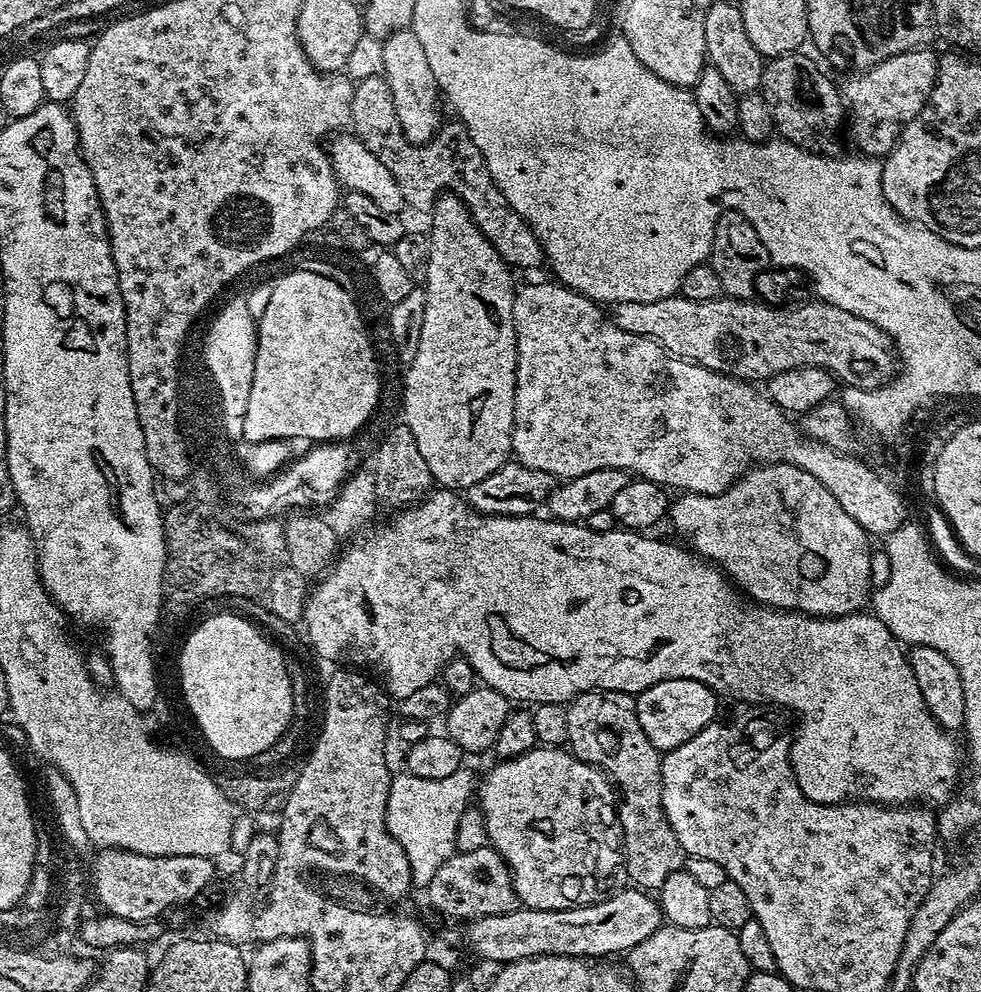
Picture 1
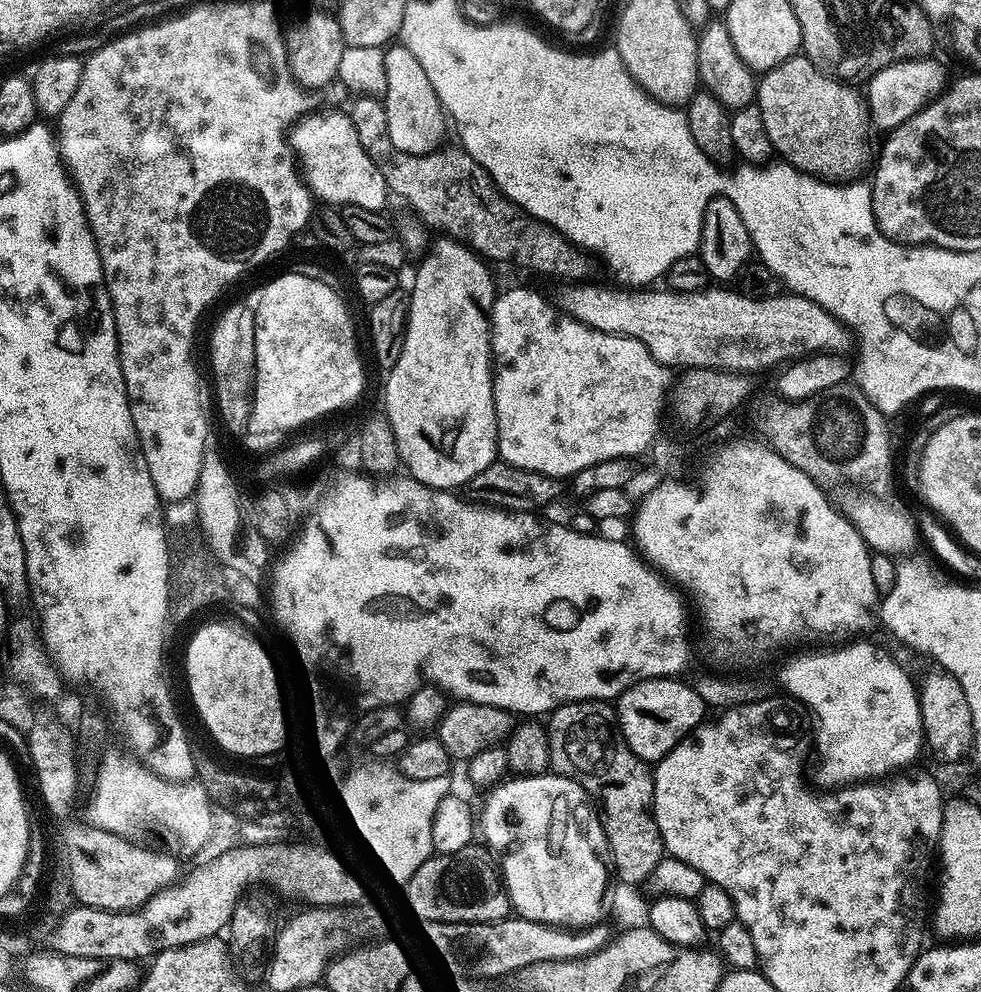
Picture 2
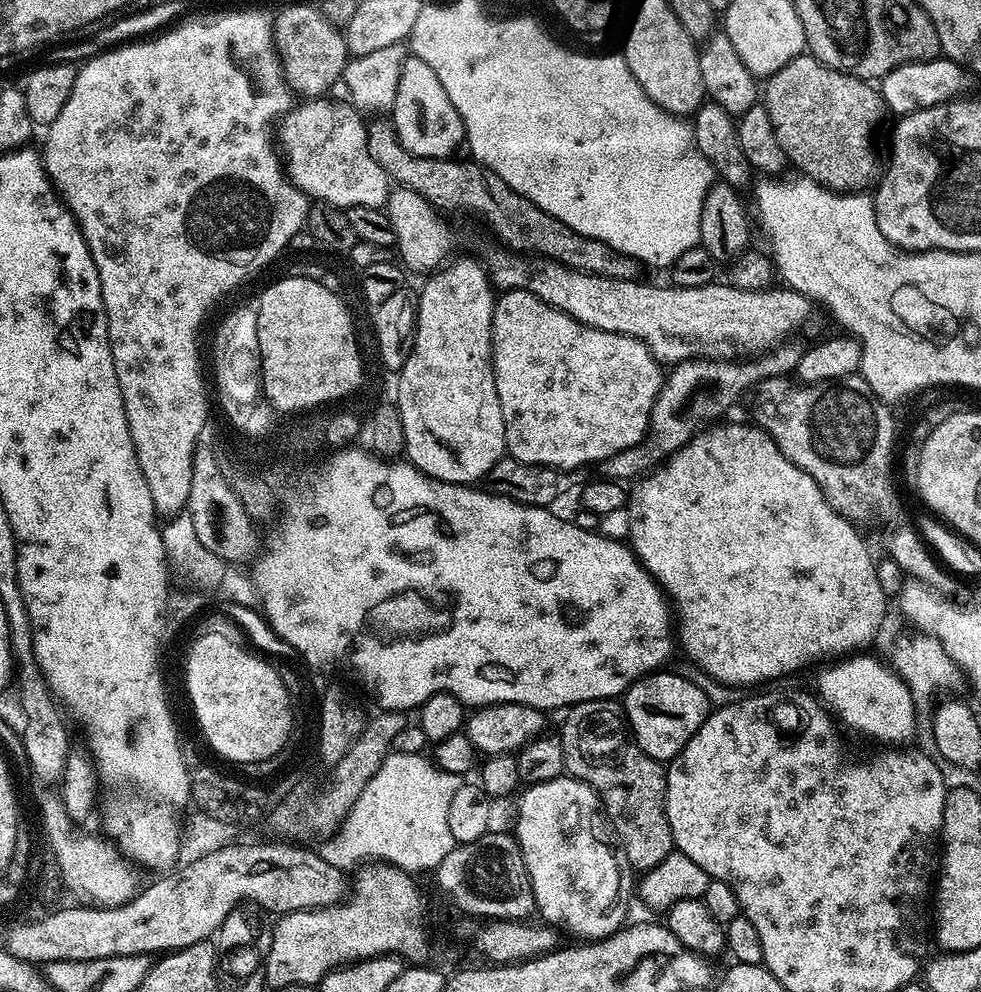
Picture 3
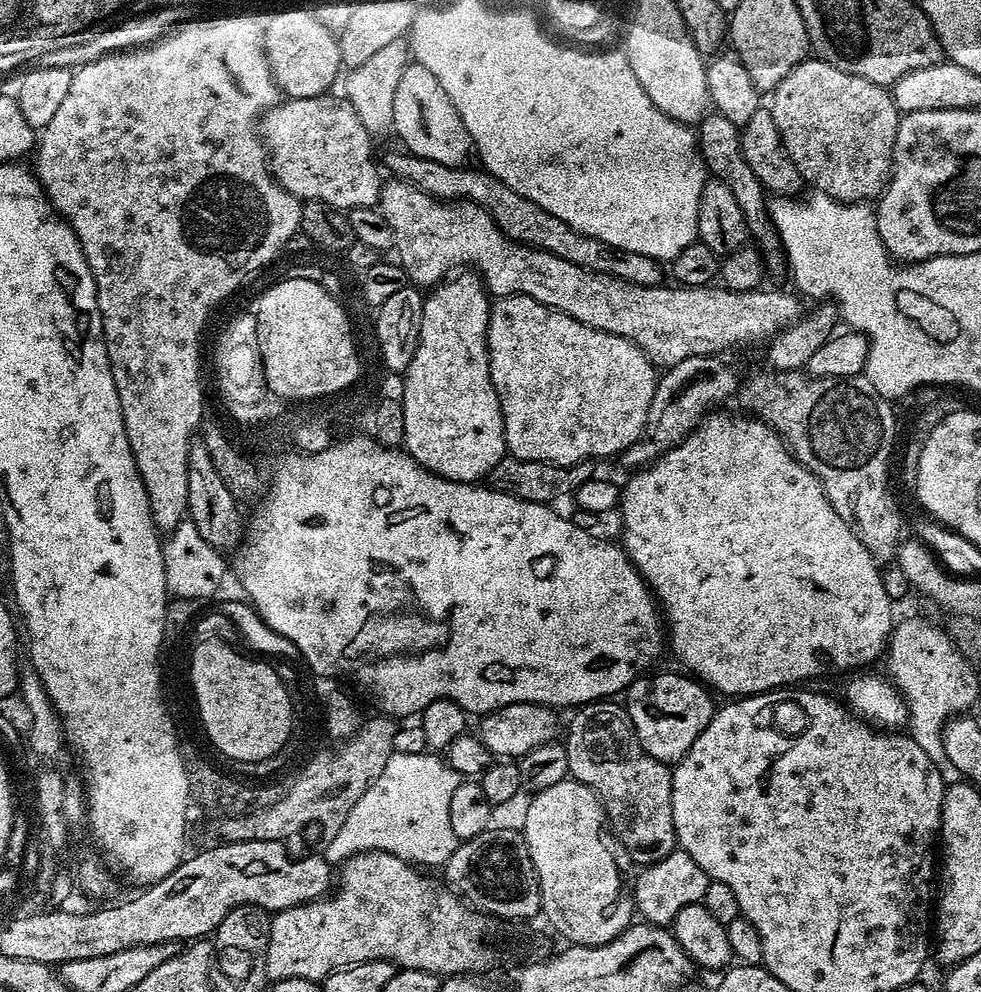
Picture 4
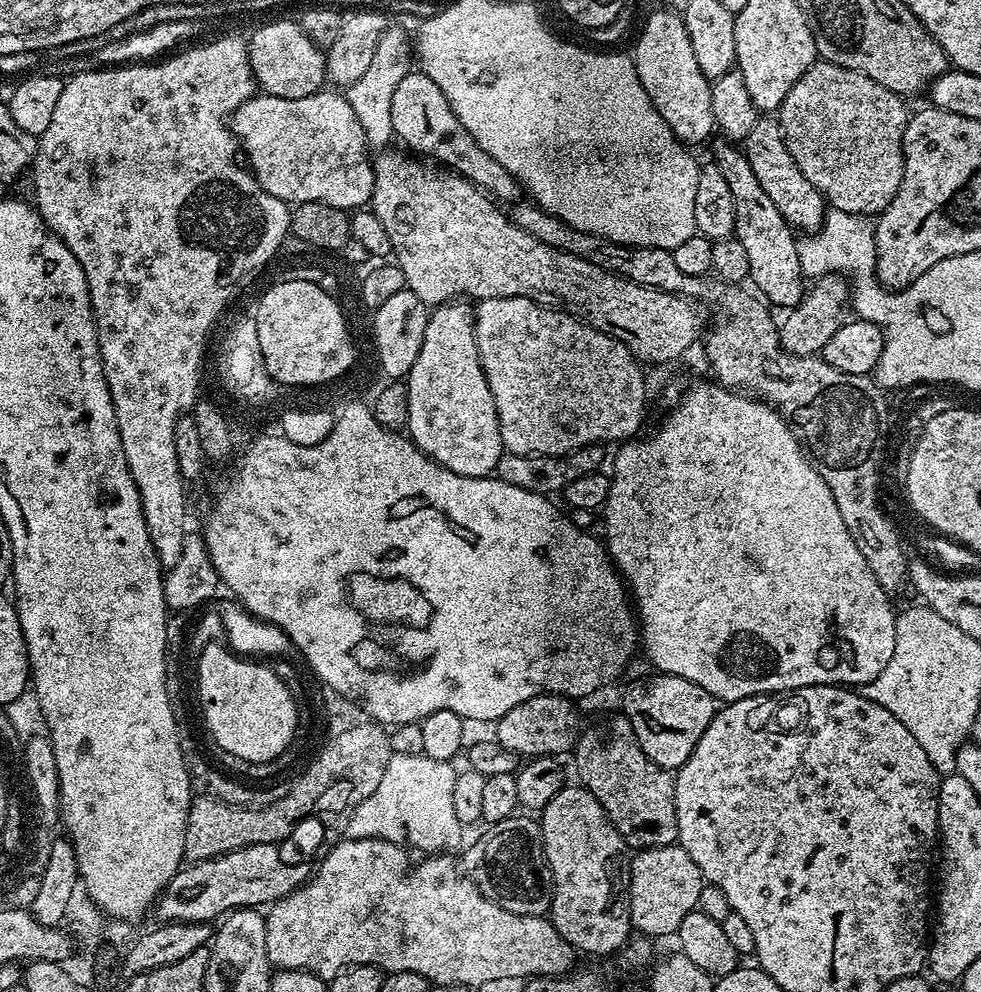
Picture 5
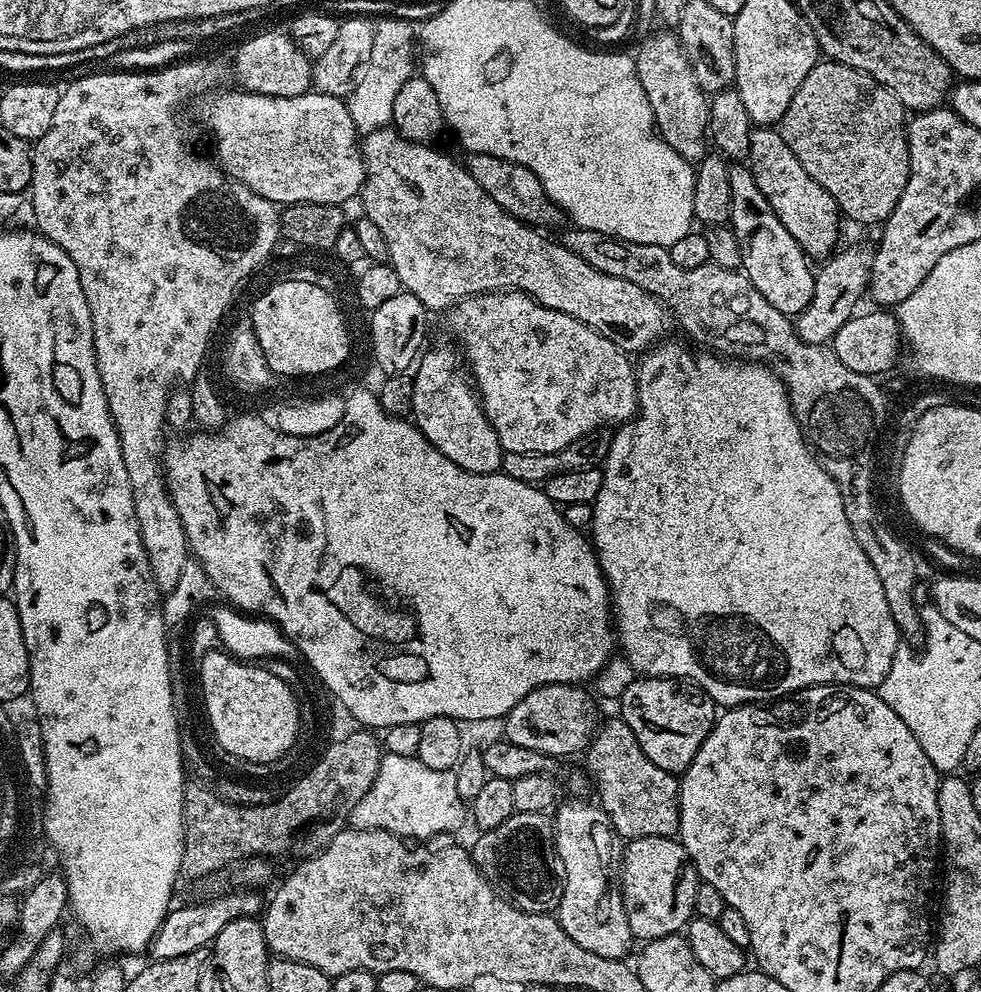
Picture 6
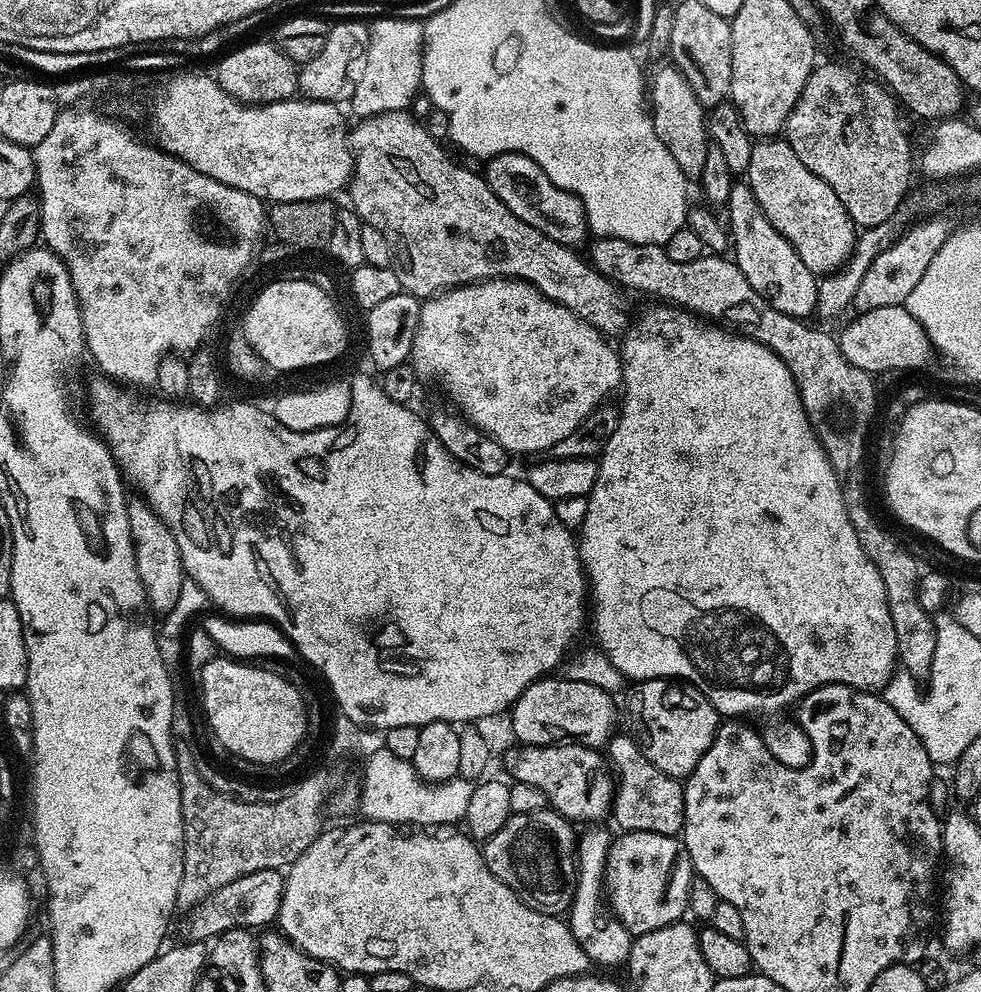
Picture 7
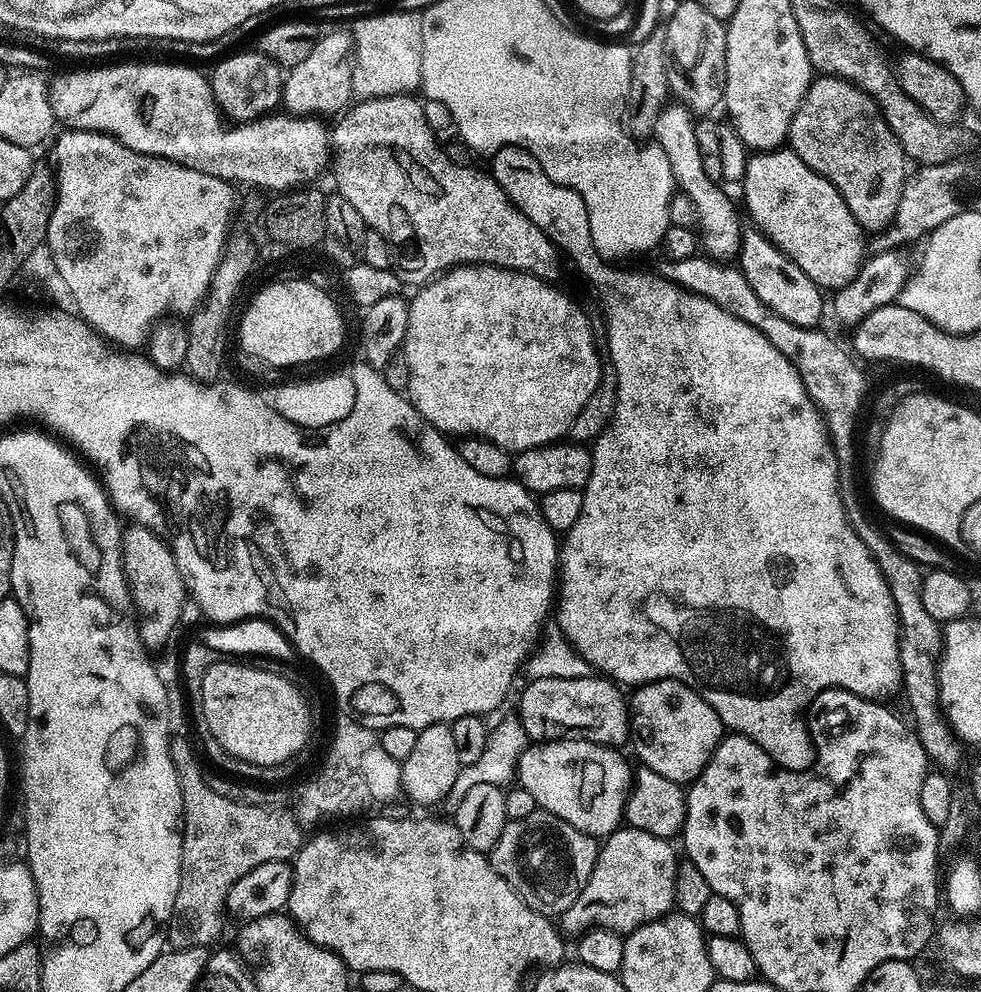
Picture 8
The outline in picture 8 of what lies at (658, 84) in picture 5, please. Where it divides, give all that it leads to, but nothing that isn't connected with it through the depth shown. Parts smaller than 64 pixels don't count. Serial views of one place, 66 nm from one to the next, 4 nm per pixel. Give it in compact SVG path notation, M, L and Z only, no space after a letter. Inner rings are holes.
M679 102L665 103L657 116L655 140L666 154L666 162L676 179L676 187L683 195L698 206L698 236L702 248L709 257L721 262L735 257L740 251L742 223L732 200L720 189L721 185L706 174L702 166L702 150L698 150L698 134L696 133L697 117L685 104Z

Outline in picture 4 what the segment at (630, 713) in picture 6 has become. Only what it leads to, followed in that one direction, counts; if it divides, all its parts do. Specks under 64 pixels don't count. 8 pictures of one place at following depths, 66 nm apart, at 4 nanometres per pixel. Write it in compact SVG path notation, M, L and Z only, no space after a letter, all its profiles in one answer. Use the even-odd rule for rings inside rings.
M660 672L657 676L652 675L645 674L633 684L628 685L626 689L626 697L628 696L626 711L632 719L632 728L640 740L640 745L656 760L675 762L684 757L690 750L690 746L694 746L694 738L698 738L698 734L702 734L702 730L706 730L706 726L712 721L713 693L701 681L688 674L679 676L676 672Z

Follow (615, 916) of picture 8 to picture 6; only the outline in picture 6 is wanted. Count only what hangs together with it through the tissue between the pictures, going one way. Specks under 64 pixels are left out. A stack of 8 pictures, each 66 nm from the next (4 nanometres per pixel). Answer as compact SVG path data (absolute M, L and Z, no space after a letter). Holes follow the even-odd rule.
M663 836L627 841L622 852L622 891L633 937L647 942L683 933L694 916L697 883L696 868L679 839Z

